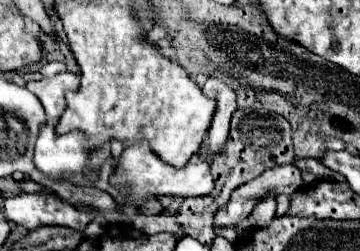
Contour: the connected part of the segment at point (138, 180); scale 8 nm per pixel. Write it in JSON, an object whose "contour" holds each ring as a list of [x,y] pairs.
{"contour":[[[140,143],[136,147],[128,147],[122,153],[122,171],[110,177],[112,185],[128,185],[132,191],[132,199],[136,205],[146,201],[148,197],[162,197],[162,195],[182,195],[182,197],[198,197],[208,195],[214,189],[214,177],[210,173],[208,161],[188,163],[184,169],[174,169],[160,161],[148,147],[148,143]]]}

